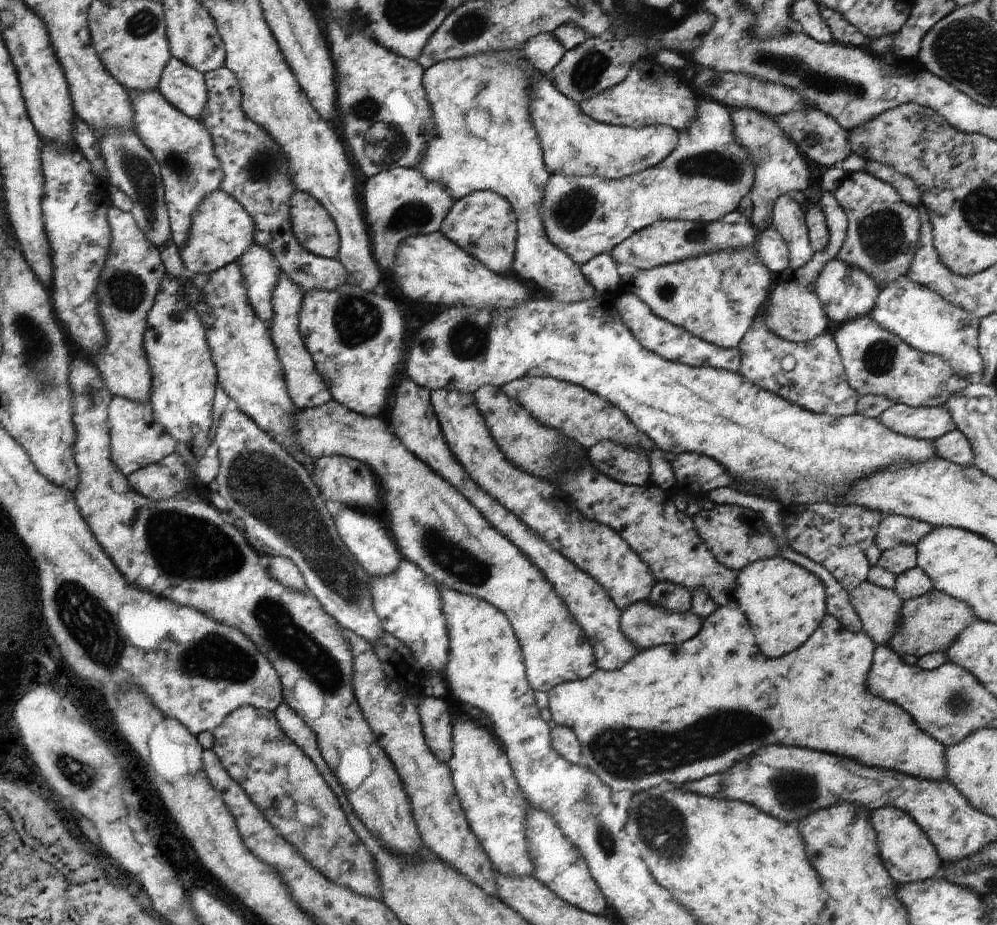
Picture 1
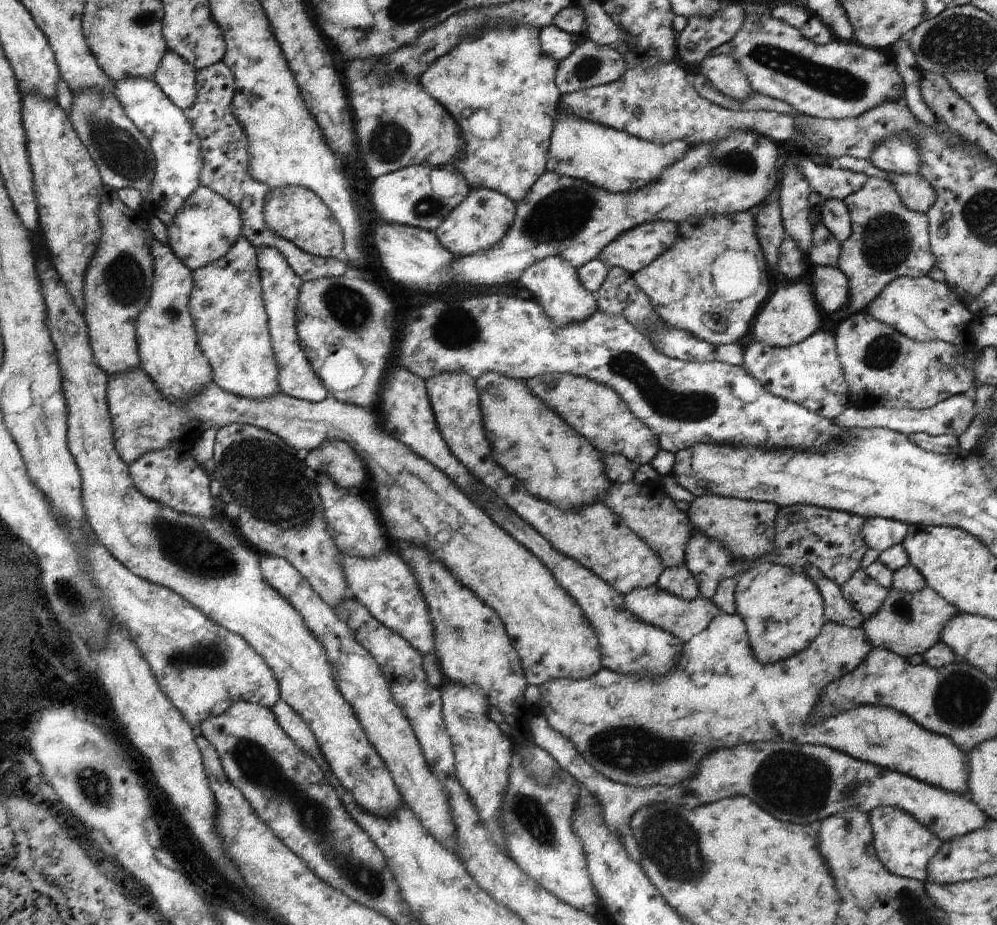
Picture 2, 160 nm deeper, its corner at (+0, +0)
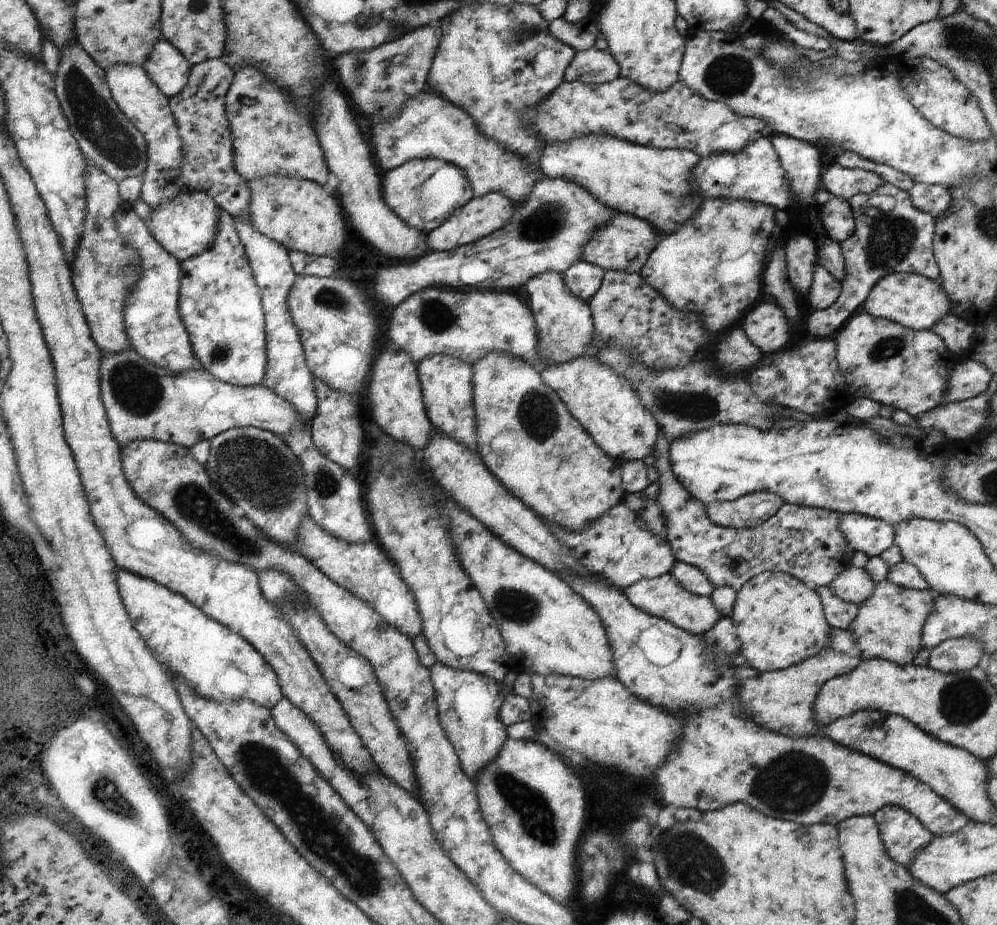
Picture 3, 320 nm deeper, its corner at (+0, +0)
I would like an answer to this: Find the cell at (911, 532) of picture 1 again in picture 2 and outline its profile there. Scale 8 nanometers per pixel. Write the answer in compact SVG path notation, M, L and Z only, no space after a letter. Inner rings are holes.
M869 517L863 521L860 533L868 549L881 552L901 543L909 528L911 526L896 520Z

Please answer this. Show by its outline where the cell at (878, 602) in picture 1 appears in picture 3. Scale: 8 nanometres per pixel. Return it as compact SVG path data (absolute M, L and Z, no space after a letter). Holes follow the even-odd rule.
M856 567L845 568L827 586L836 598L855 606L863 604L876 588L866 571Z

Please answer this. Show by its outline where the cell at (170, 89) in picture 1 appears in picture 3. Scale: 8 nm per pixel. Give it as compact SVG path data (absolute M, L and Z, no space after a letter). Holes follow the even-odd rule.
M159 39L141 68L161 94L173 98L182 92L190 65L169 42Z

